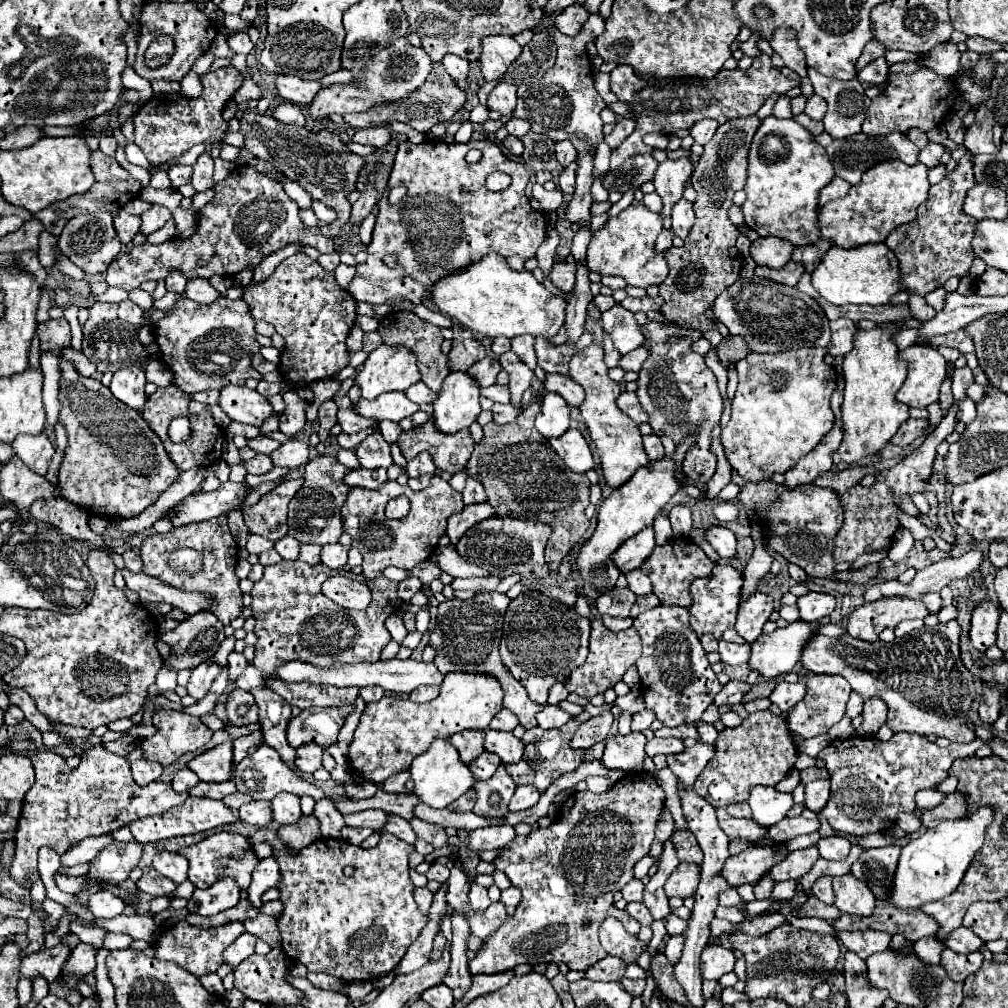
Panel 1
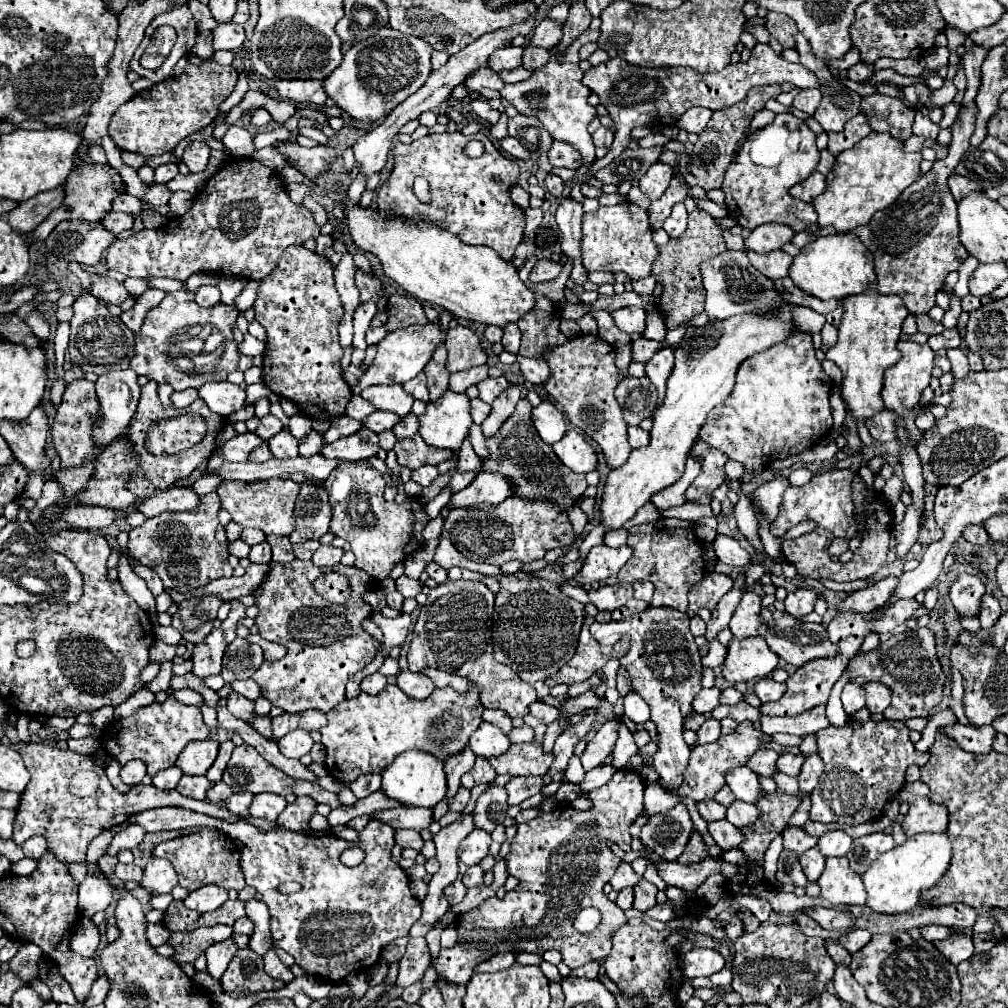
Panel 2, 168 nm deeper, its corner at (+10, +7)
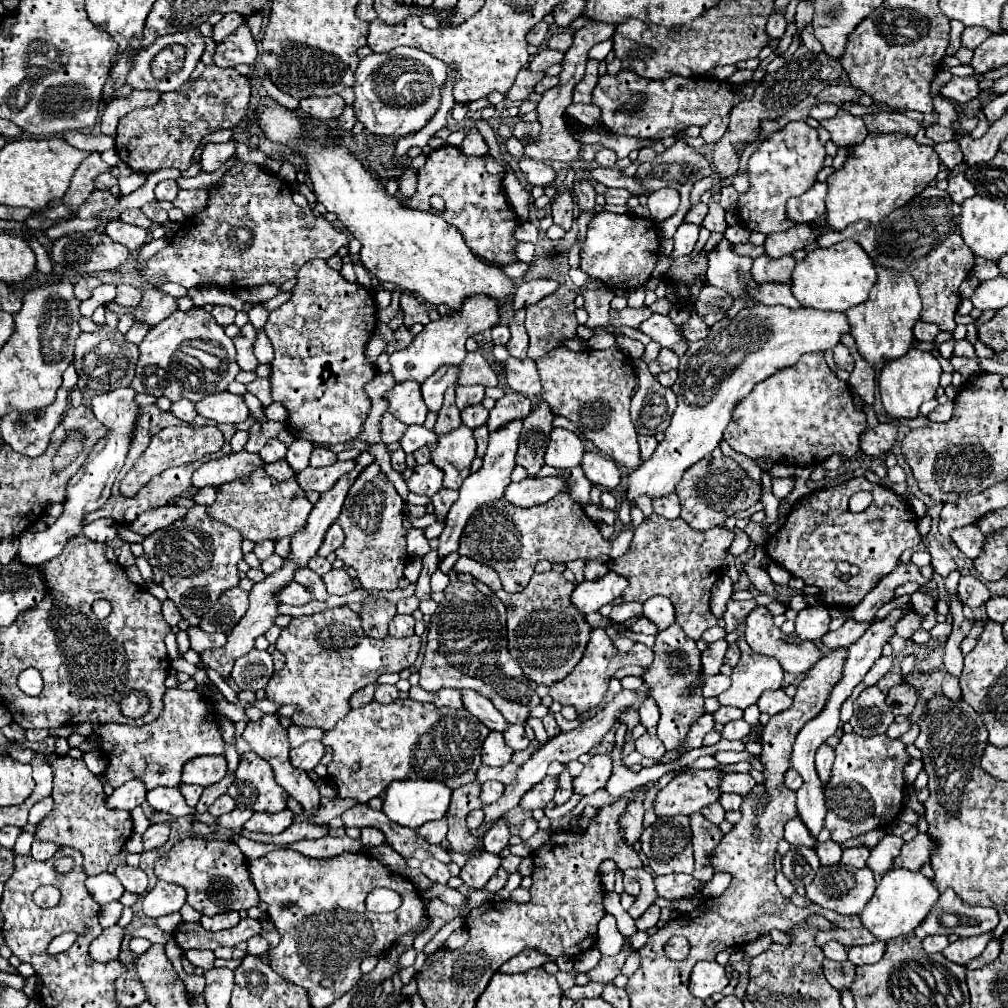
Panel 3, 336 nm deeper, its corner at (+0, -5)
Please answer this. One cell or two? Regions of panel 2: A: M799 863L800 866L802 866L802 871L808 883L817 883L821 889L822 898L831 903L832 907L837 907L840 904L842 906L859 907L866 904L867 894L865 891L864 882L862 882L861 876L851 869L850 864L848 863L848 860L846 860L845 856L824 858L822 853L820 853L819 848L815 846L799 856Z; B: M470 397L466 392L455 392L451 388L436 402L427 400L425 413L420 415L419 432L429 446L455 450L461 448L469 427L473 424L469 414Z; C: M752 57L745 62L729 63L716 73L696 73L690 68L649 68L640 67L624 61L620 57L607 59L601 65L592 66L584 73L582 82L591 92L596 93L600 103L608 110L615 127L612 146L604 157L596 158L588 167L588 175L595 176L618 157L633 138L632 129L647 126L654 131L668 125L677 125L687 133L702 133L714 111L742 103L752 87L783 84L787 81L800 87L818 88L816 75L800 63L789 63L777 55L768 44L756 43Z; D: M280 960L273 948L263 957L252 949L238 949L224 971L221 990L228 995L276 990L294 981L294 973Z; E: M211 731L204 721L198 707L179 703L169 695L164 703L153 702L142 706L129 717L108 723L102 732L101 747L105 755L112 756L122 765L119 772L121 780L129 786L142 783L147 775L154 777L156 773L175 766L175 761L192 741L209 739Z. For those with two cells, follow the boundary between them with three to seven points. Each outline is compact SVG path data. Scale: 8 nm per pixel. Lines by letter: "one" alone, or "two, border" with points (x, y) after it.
A: two, border (826, 858), (824, 868), (819, 874), (817, 882)
B: one
C: two, border (712, 112), (705, 106), (692, 106), (677, 121), (677, 124)
D: two, border (263, 957), (263, 968), (273, 978), (279, 979), (284, 984)
E: two, border (122, 766), (129, 760), (140, 759), (145, 764), (147, 773)

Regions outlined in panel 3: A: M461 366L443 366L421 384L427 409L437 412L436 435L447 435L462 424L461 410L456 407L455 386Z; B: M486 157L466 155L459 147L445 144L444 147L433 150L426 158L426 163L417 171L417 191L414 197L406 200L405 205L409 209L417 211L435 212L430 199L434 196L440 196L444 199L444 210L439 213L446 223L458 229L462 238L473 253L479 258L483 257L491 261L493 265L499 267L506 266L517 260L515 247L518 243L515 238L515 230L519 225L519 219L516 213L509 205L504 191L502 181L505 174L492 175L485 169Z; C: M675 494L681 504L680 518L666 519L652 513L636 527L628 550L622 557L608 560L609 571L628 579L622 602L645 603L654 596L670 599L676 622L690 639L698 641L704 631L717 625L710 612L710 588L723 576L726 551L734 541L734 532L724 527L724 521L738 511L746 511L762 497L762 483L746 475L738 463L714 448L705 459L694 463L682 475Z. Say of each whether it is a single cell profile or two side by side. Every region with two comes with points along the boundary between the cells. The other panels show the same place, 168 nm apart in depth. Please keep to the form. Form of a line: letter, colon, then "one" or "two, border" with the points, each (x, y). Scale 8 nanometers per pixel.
A: two, border (454, 386), (451, 385), (445, 391), (442, 404), (436, 411)
B: one
C: two, border (680, 518), (694, 530), (702, 531), (713, 526), (723, 527)

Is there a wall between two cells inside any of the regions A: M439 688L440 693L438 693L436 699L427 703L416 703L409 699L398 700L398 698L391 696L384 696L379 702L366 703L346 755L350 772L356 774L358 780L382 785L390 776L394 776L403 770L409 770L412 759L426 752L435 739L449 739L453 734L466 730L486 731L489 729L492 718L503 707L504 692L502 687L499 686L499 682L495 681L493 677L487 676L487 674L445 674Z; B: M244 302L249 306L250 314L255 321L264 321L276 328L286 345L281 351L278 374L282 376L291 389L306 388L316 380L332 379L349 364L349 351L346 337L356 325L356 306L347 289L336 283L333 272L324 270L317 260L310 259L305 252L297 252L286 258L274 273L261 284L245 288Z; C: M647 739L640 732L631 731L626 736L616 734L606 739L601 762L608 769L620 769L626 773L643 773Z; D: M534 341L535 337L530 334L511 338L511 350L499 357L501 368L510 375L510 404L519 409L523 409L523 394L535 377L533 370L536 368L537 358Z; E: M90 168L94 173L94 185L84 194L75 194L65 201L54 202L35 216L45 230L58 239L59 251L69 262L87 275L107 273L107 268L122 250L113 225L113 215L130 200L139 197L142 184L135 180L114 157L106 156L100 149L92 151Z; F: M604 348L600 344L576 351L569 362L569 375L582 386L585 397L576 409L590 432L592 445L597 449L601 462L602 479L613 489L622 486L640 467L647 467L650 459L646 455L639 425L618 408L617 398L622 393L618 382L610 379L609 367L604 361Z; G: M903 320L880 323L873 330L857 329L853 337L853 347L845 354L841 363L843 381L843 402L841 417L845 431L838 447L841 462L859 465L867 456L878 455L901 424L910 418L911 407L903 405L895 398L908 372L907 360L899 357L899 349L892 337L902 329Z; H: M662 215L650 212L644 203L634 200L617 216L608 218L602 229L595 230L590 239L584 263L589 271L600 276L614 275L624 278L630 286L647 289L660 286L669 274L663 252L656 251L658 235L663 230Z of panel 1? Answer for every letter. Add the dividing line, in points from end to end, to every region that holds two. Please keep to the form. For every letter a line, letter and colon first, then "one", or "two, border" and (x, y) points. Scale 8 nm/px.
A: one
B: one
C: one
D: two, border (511, 351), (522, 360), (532, 370)
E: two, border (112, 215), (105, 211), (74, 215), (63, 226), (58, 238)
F: one
G: one
H: one

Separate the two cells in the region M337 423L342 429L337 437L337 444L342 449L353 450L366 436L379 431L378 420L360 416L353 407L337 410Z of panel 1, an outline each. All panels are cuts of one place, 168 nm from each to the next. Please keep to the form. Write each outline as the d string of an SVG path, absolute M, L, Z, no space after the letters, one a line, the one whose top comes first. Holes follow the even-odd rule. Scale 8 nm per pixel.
M340 408L337 410L337 423L343 432L356 434L361 430L374 429L379 431L379 421L372 418L360 416L351 408Z
M374 429L361 430L356 434L347 434L347 432L341 432L337 437L337 444L341 446L342 449L353 450L353 447L357 446L366 436L373 434Z

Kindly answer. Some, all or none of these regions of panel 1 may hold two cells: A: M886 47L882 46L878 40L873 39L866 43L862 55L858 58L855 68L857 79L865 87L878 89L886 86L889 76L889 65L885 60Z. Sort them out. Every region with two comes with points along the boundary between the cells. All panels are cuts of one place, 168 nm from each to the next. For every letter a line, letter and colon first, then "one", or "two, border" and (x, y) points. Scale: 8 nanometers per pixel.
A: two, border (883, 57), (877, 57), (857, 71)

